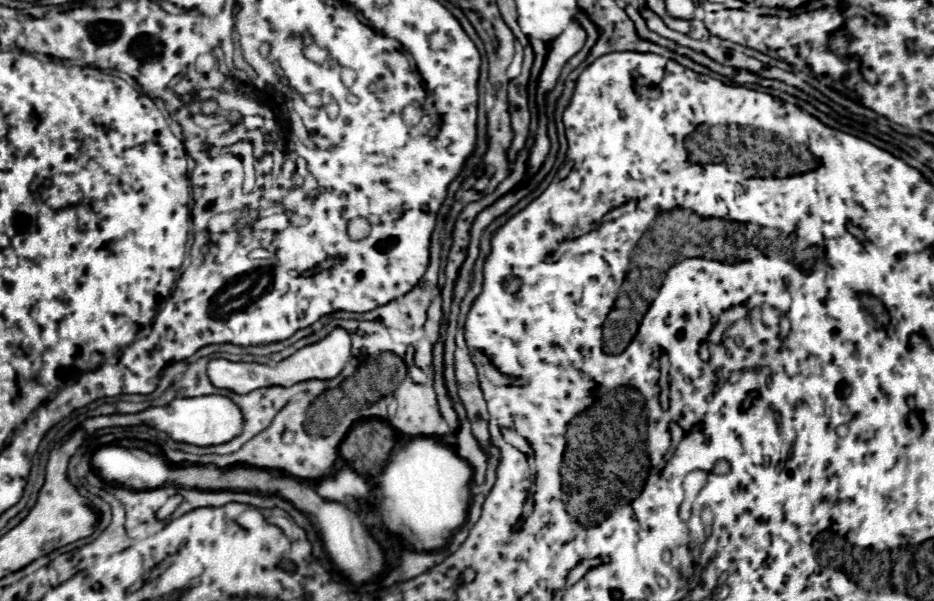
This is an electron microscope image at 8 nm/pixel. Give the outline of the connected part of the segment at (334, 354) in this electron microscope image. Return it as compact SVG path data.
M334 328L324 340L310 344L298 352L294 352L290 358L270 366L270 364L246 364L246 362L230 362L230 360L210 360L208 364L208 378L216 388L226 388L236 394L248 394L256 388L266 386L292 386L304 380L330 380L336 378L344 364L350 358L350 334L344 328Z

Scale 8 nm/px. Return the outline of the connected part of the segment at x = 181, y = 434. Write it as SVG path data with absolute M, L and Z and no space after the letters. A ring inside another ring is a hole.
M198 396L198 398L174 398L166 406L150 406L136 414L114 414L114 424L120 426L134 426L134 424L148 424L160 432L166 432L176 442L186 442L194 446L214 446L230 442L240 434L242 416L240 408L232 404L226 396Z

